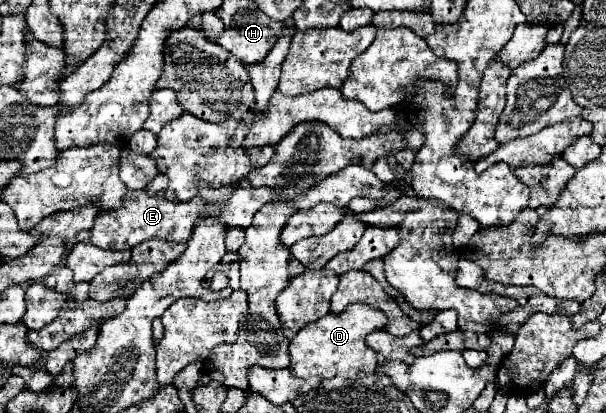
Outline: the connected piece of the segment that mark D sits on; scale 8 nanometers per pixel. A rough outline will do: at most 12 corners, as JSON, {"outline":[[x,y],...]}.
{"outline":[[350,304],[306,324],[290,342],[298,378],[374,374],[366,336],[386,314]]}

